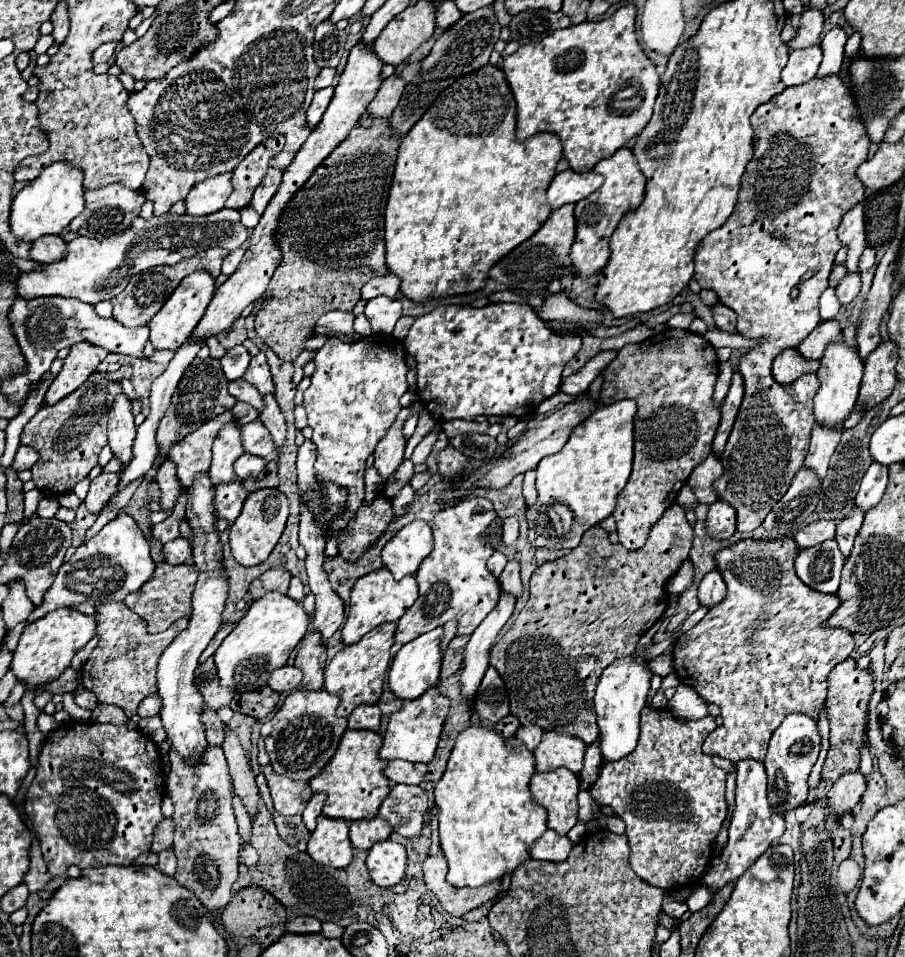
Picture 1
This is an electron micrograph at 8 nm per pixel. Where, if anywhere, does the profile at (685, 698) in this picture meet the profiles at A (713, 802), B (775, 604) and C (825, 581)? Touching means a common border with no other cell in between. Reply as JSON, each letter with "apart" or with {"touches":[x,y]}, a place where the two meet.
{"A":{"touches":[685,719]},"B":{"touches":[694,691]},"C":"apart"}

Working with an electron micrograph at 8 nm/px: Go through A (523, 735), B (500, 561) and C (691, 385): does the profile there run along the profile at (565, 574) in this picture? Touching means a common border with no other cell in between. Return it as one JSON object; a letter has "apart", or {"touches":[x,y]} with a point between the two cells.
{"A":{"touches":[534,725]},"B":"apart","C":{"touches":[648,532]}}

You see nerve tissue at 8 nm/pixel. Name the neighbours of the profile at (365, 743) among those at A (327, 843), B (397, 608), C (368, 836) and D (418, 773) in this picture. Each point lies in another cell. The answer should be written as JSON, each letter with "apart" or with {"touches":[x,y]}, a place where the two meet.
{"A":{"touches":[335,817]},"B":"apart","C":{"touches":[362,818]},"D":{"touches":[385,774]}}

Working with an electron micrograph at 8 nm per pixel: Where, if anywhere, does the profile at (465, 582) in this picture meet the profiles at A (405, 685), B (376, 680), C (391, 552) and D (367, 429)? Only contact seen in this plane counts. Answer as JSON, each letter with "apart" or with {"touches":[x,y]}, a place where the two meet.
{"A":{"touches":[421,634]},"B":{"touches":[394,632]},"C":{"touches":[430,550]},"D":"apart"}

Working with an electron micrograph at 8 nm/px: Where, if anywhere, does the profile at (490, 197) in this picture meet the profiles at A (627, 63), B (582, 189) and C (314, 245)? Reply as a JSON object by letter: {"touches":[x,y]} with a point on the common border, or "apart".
{"A":{"touches":[516,116]},"B":{"touches":[546,190]},"C":{"touches":[385,206]}}

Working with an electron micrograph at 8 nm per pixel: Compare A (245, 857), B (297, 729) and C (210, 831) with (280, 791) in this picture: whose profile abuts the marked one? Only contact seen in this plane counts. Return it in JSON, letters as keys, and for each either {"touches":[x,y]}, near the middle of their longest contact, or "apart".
{"A":"apart","B":{"touches":[285,775]},"C":"apart"}

